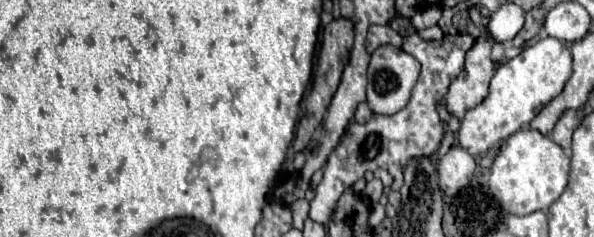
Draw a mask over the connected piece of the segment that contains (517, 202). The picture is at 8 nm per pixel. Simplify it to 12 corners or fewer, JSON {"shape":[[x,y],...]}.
{"shape":[[538,130],[506,138],[490,168],[501,212],[548,210],[570,158]]}

